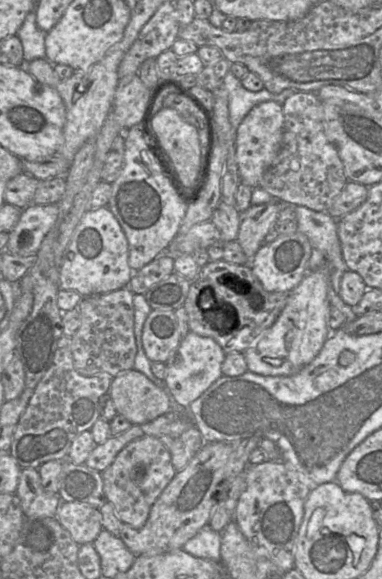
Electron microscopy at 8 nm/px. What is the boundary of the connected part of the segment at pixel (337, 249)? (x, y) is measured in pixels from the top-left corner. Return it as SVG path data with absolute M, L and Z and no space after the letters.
M295 206L294 212L296 214L297 231L307 236L312 247L311 257L307 263L307 272L315 271L323 266L328 267L328 299L330 305L345 315L346 322L353 321L358 316L354 313L352 307L341 299L339 294L341 277L348 269L342 256L341 245L337 234L337 220L327 212L314 211L304 206Z

